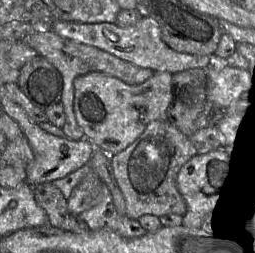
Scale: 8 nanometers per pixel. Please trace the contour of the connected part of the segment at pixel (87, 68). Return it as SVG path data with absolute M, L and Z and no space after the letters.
M35 25L36 31L25 36L21 42L36 50L38 55L47 59L61 73L63 78L63 90L61 103L65 112L65 123L62 127L66 138L78 141L85 138L83 130L77 123L74 112L74 80L78 76L85 75L90 72L102 72L110 76L116 77L121 81L138 85L154 75L154 71L149 68L139 67L131 62L120 59L97 47L79 43L75 40L63 37L50 30L47 25Z

